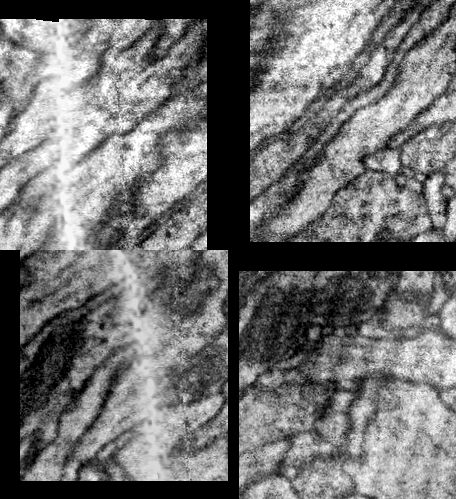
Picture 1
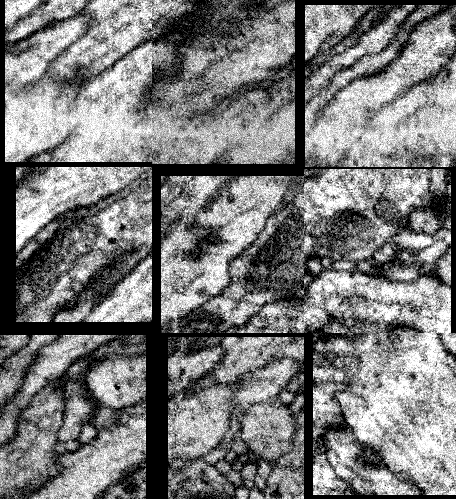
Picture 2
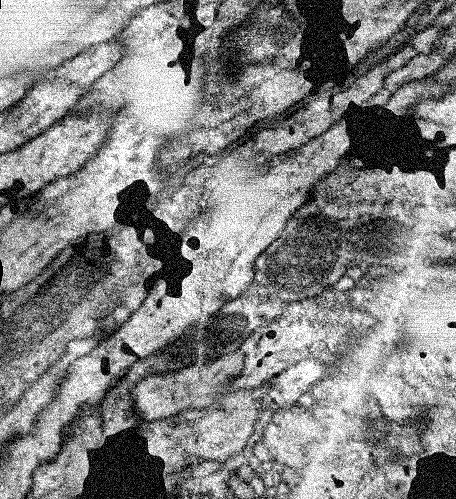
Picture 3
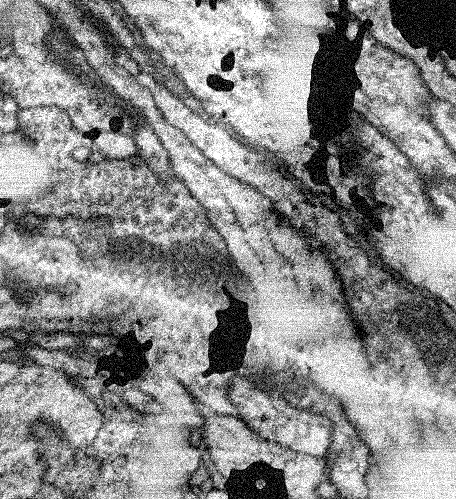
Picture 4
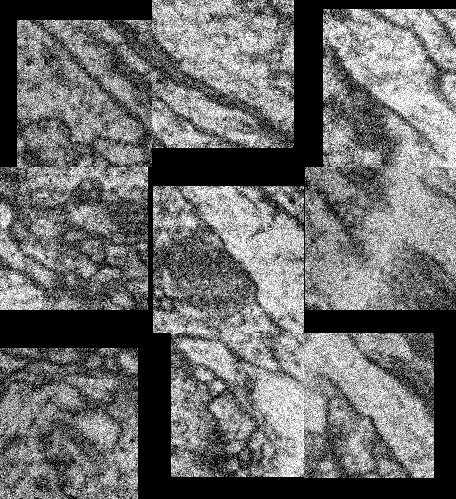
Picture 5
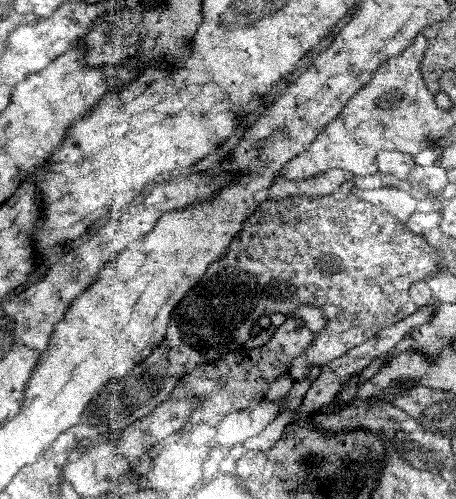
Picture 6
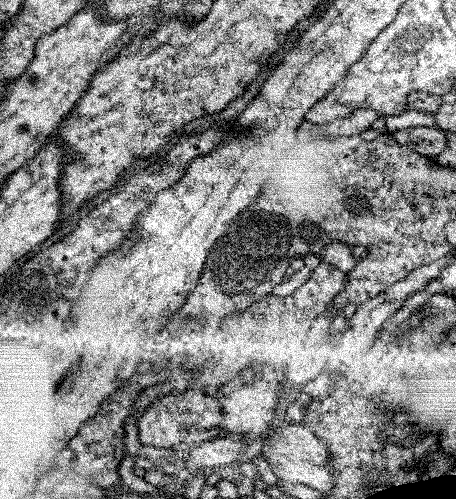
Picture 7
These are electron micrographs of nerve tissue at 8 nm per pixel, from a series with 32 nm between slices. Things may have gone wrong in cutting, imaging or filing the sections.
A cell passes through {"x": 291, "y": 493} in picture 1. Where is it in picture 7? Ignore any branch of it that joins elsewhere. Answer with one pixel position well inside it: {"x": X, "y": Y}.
{"x": 297, "y": 458}

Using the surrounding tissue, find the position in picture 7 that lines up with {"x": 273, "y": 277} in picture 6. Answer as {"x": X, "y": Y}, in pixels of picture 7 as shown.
{"x": 304, "y": 220}

